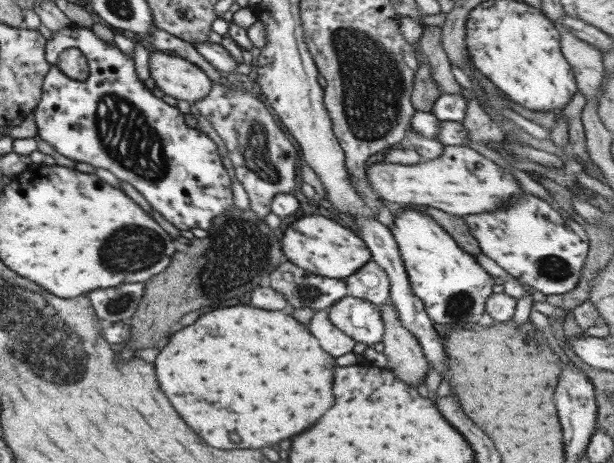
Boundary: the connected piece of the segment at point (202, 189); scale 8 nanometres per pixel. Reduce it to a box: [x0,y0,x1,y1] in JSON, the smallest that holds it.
[34,25,233,231]

